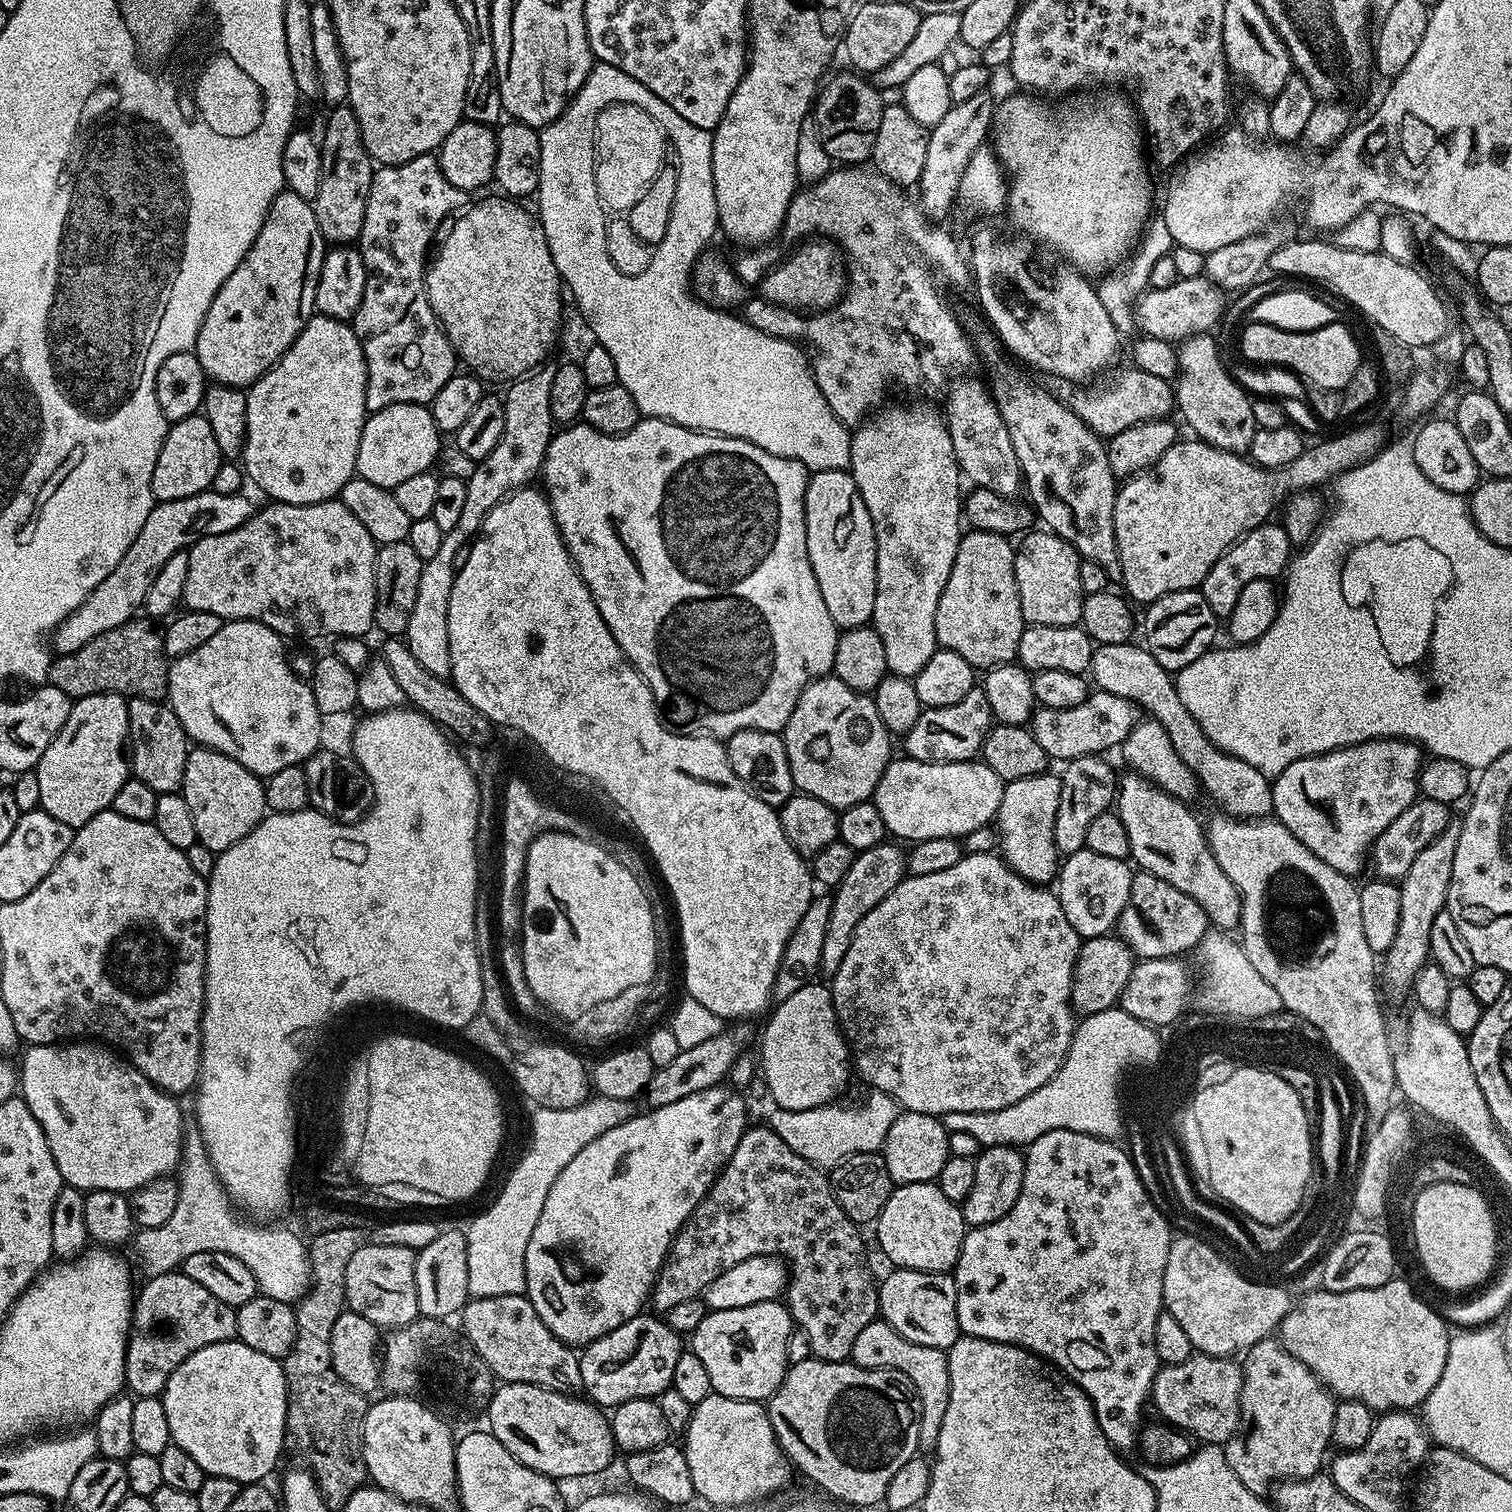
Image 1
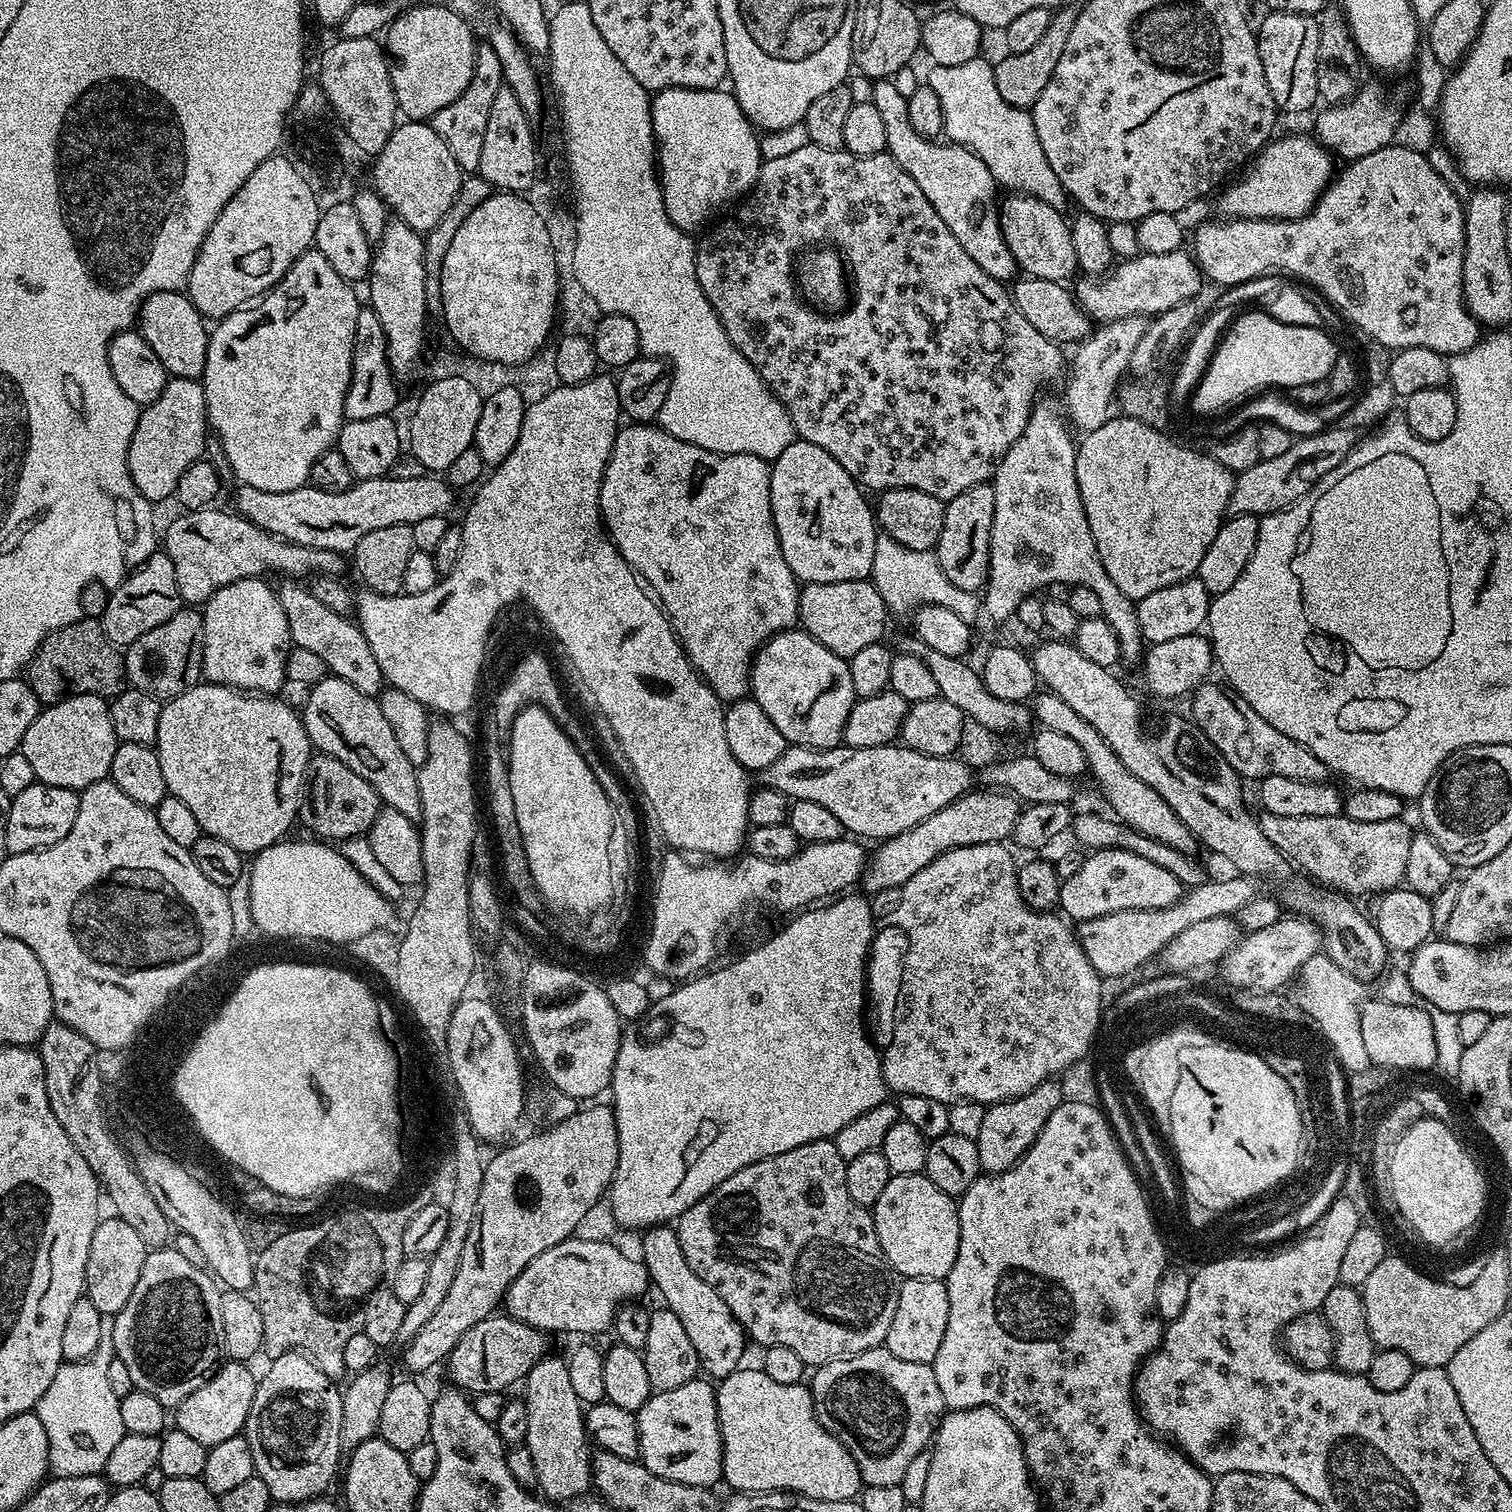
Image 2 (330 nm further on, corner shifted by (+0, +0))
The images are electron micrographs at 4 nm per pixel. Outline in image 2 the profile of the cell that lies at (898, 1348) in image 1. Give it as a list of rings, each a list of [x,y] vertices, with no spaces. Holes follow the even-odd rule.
[[[881,1346],[821,1364],[813,1372],[816,1373],[810,1381],[812,1398],[823,1411],[825,1408],[836,1419],[835,1431],[854,1458],[861,1481],[867,1486],[903,1485],[904,1475],[911,1470],[920,1451],[931,1445],[946,1412],[942,1390],[938,1390],[938,1378],[934,1378],[931,1364],[906,1362],[890,1354],[887,1346]]]

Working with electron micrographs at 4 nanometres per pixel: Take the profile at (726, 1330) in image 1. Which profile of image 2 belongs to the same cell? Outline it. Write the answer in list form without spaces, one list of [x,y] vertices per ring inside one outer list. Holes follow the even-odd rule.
[[[657,1226],[643,1233],[644,1256],[642,1263],[648,1269],[649,1281],[660,1291],[665,1300],[667,1311],[678,1314],[678,1322],[686,1330],[690,1342],[700,1359],[700,1367],[709,1377],[723,1378],[732,1375],[741,1367],[740,1359],[744,1356],[746,1333],[743,1326],[734,1318],[730,1306],[718,1298],[718,1294],[694,1270],[688,1268],[682,1254],[682,1246],[676,1237],[675,1227]],[[712,1375],[712,1376],[711,1376]]]

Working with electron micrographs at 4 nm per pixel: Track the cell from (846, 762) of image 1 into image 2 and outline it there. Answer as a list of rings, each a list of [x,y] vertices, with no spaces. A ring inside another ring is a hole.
[[[803,630],[779,632],[756,649],[756,654],[752,657],[750,696],[758,702],[758,706],[762,706],[762,710],[766,710],[770,722],[778,726],[784,741],[798,748],[837,747],[844,738],[846,718],[858,699],[854,682],[850,682],[848,660],[826,650],[822,642]]]

